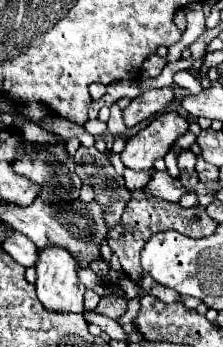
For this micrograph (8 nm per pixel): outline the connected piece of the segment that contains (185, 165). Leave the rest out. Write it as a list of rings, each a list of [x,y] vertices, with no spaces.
[[[190,150],[180,152],[180,156],[178,156],[178,168],[180,168],[180,172],[182,174],[194,174],[196,172],[196,168],[194,168],[196,160],[198,160],[198,156],[192,154]]]

